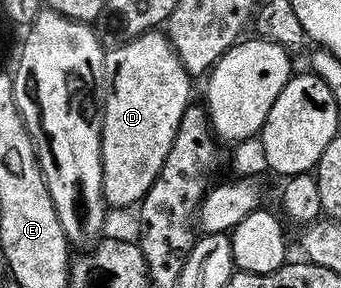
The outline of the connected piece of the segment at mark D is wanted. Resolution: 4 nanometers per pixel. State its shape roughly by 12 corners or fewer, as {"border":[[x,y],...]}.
{"border":[[162,31],[103,57],[103,198],[138,205],[192,103]]}

